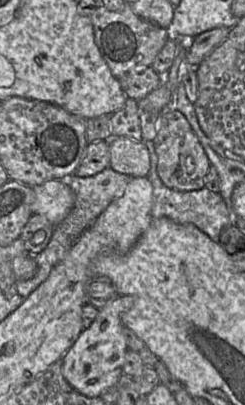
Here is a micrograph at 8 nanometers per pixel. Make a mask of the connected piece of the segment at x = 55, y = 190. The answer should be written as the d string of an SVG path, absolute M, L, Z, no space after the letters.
M50 180L34 186L33 214L45 216L57 226L69 214L75 203L75 196L66 180Z

